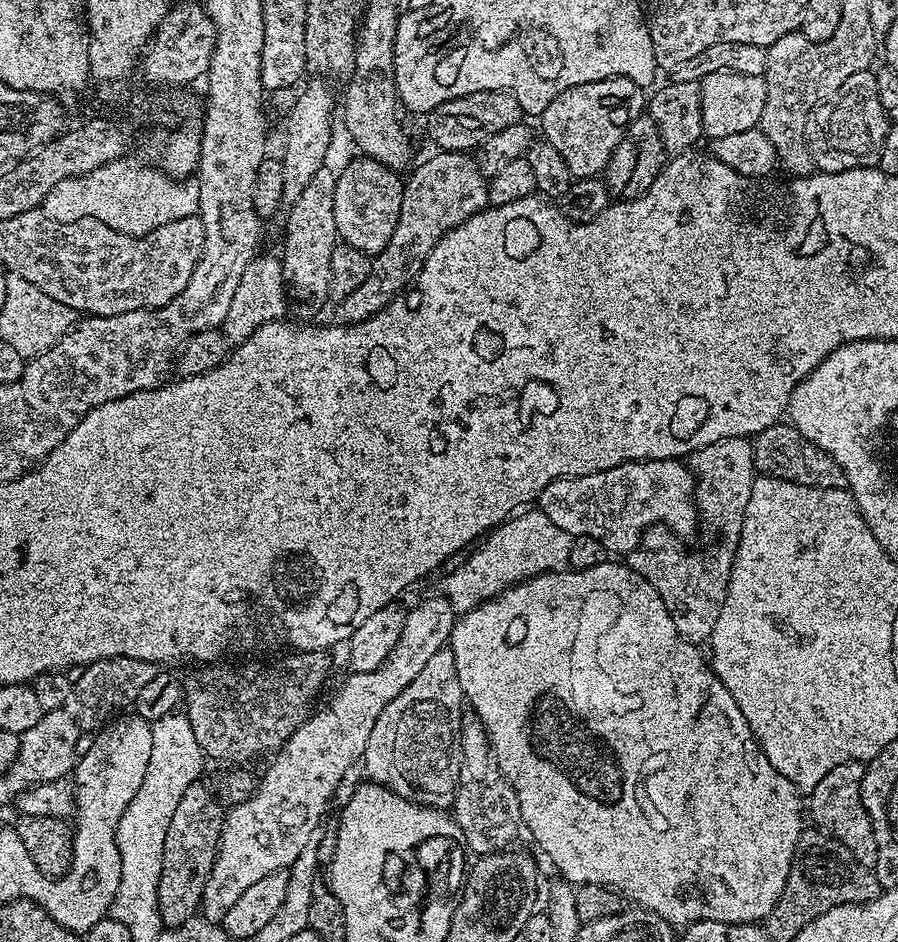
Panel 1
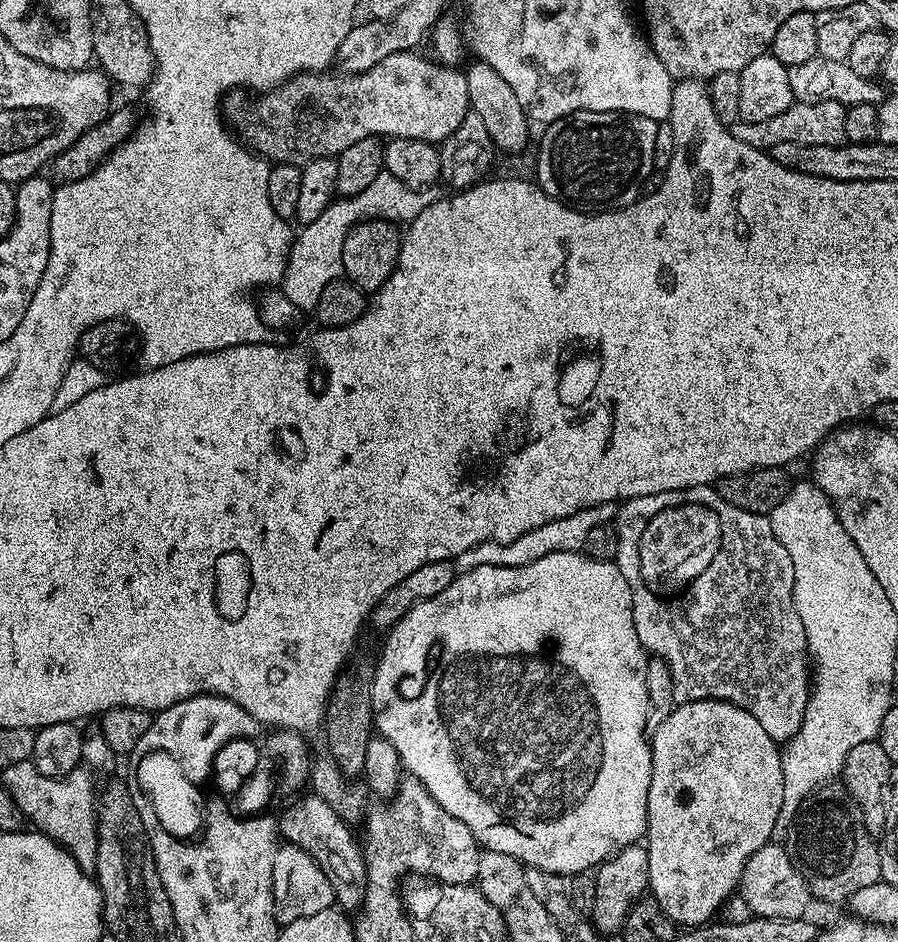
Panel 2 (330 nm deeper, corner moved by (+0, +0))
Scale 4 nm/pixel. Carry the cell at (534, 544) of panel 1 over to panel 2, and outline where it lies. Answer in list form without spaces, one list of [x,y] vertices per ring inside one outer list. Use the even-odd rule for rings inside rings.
[[[599,504],[586,510],[578,510],[578,514],[570,514],[567,518],[558,518],[558,522],[546,522],[546,526],[538,526],[538,530],[530,530],[522,534],[522,538],[514,538],[509,544],[499,544],[493,540],[482,542],[478,546],[470,546],[454,563],[457,573],[469,572],[478,566],[526,566],[530,562],[538,562],[538,558],[546,558],[546,554],[559,552],[579,552],[583,549],[590,530],[599,524],[608,524],[618,516],[616,504]]]

